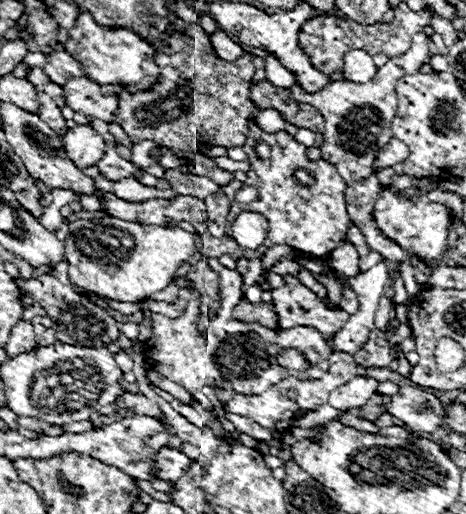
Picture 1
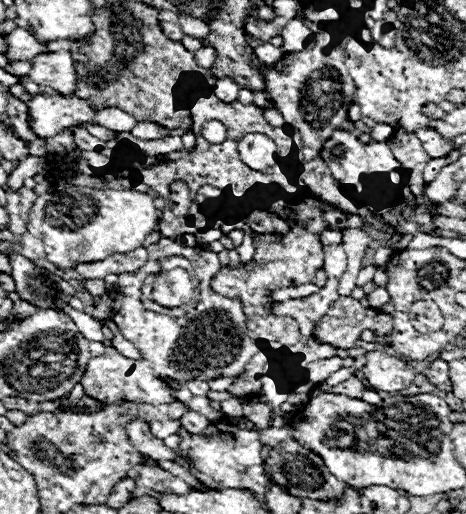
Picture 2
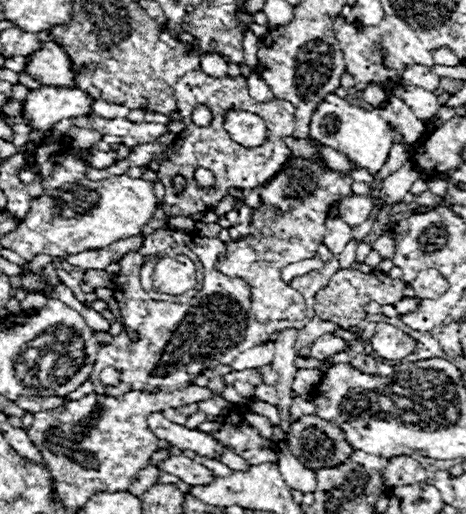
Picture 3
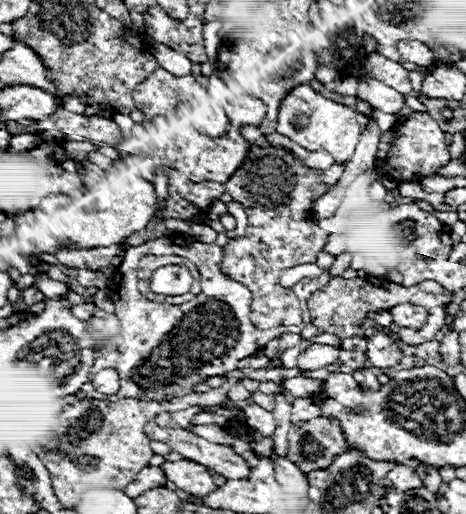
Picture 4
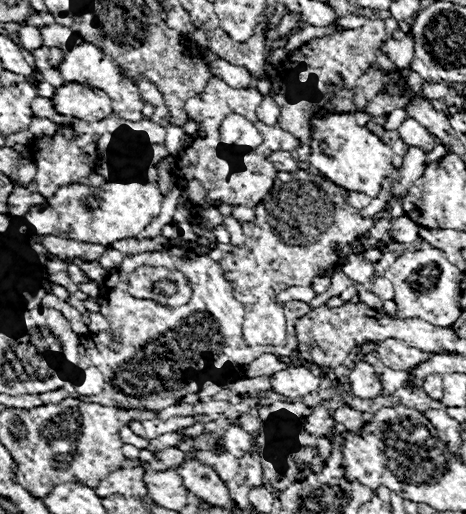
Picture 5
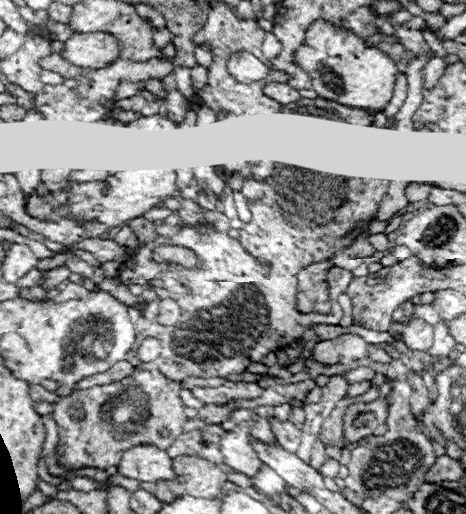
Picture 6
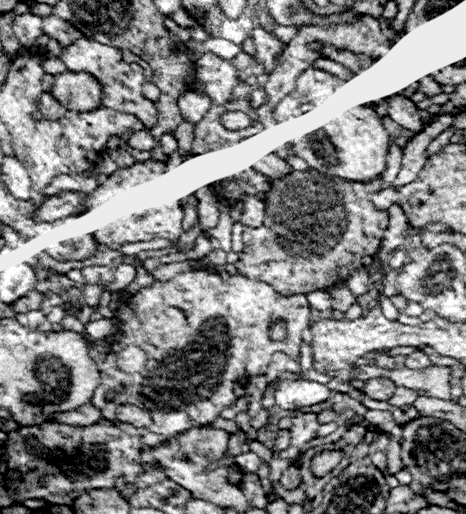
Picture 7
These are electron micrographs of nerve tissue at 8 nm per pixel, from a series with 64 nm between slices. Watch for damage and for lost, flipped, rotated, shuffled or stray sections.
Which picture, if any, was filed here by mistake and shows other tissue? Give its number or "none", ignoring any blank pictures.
none

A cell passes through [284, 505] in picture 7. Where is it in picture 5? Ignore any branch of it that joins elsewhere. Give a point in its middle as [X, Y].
[255, 472]

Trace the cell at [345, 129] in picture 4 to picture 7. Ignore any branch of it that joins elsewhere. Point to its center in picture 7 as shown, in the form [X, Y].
[332, 132]

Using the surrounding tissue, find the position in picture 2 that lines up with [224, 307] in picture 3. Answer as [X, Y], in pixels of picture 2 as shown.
[218, 325]

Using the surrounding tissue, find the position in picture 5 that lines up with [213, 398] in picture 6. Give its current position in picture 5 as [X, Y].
[151, 435]

